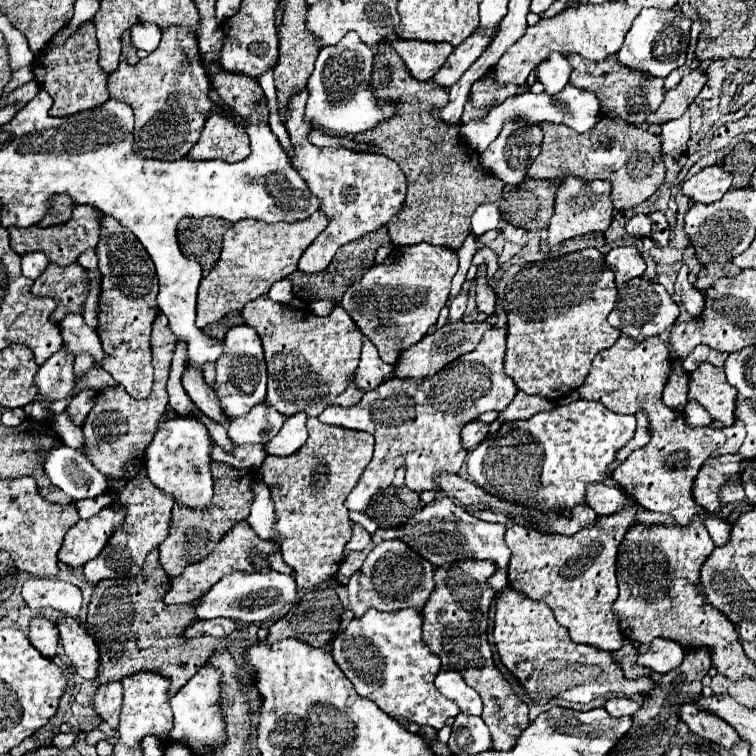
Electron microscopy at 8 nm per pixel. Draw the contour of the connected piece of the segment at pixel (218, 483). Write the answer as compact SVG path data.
M223 462L211 464L211 476L215 482L215 494L209 506L205 508L189 508L183 504L175 504L171 512L171 526L169 536L161 542L159 554L161 554L161 566L163 570L173 578L183 572L187 564L203 560L217 544L217 540L223 538L223 534L237 522L245 520L249 516L249 508L253 504L253 482L257 480L255 470L239 470Z

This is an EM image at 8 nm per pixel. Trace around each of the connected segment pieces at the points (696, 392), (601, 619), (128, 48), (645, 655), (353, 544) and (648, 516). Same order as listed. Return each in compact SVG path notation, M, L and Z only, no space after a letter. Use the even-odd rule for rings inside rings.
M703 362L695 372L691 372L689 398L699 400L699 404L721 426L731 426L735 422L737 390L725 380L723 368Z
M629 498L619 512L611 516L599 518L599 526L589 526L577 532L575 536L561 536L561 534L541 534L527 526L509 526L505 534L505 542L511 548L511 564L509 564L509 586L515 590L525 592L531 600L541 600L551 606L555 612L557 622L569 630L569 636L573 642L591 644L595 648L603 650L619 650L625 642L625 636L619 630L619 618L613 612L613 602L617 600L617 550L623 540L623 536L637 526L637 510L635 510L635 498Z
M129 30L123 34L123 58L129 62L129 64L135 64L139 58L137 58L137 50L133 48L133 42L131 42L131 36L129 36Z
M653 640L651 644L641 644L639 646L639 656L637 662L639 666L651 668L653 672L659 674L667 674L671 670L675 670L681 662L683 662L683 648L679 644L675 644L673 640Z
M355 524L355 526L353 526L353 536L351 536L351 540L347 542L345 548L347 548L347 550L363 550L369 540L371 540L369 532L367 532L363 526Z
M637 506L637 508L639 508L639 522L641 524L667 524L667 522L673 522L671 516L663 516L659 512L647 512L641 506Z

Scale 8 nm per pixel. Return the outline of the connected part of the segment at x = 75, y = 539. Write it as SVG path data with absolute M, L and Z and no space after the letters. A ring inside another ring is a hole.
M103 508L89 520L79 520L73 524L59 550L59 560L67 566L83 566L85 562L93 560L97 552L103 550L111 532L123 524L123 510L121 508Z

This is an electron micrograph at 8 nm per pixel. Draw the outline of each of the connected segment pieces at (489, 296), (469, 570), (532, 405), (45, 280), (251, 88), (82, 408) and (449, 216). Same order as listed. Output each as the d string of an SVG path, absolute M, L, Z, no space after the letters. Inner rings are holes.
M479 266L479 274L477 274L477 310L491 316L495 312L495 292L493 288L487 284L487 274L485 274L485 266Z
M457 560L451 564L443 564L437 566L433 572L433 580L435 580L435 590L431 592L427 604L423 606L421 614L423 614L423 640L425 644L431 648L431 652L435 652L443 666L449 668L459 668L459 672L463 674L465 682L475 688L483 700L483 722L491 728L491 736L493 736L493 748L507 752L515 746L515 740L519 738L519 734L529 726L529 718L527 718L527 704L521 702L513 690L511 684L505 680L505 676L501 674L501 670L495 666L493 662L493 652L489 648L487 642L487 626L489 626L489 606L493 602L493 598L497 596L497 592L487 586L487 580L491 578L491 574L495 572L495 562L491 560Z
M517 392L507 410L499 414L499 422L511 422L511 420L527 420L543 410L553 410L555 402L547 400L543 396L529 396L523 392Z
M49 264L45 272L35 280L33 292L35 296L51 296L57 304L53 312L53 322L61 322L69 312L81 312L83 300L87 298L87 284L83 284L83 272L79 264L57 266Z
M219 64L207 66L207 76L211 78L213 90L219 94L221 102L229 106L235 114L239 114L243 120L247 120L259 100L263 100L263 90L257 80L243 76L243 74L231 74L223 70Z
M83 390L79 396L75 396L67 408L67 414L71 416L73 422L83 424L85 416L89 414L91 406L93 406L93 398L95 398L95 390Z
M385 42L381 44L383 48L377 48L375 52L375 64L373 64L373 72L371 72L371 88L375 92L377 100L383 102L391 102L395 104L395 114L381 120L375 128L359 132L359 134L347 134L345 138L351 138L357 144L367 144L373 146L369 152L377 152L383 154L391 160L395 160L399 164L399 168L403 170L405 178L407 178L407 196L405 202L399 208L397 214L397 222L391 220L387 224L389 228L389 236L391 242L395 246L413 246L413 244L421 244L421 242L429 242L429 244L439 244L439 246L447 246L447 248L461 248L461 244L465 242L465 238L471 232L471 216L475 212L477 206L481 204L491 204L497 202L501 198L503 192L503 182L495 176L491 176L491 172L487 172L487 168L481 168L479 162L479 152L475 152L461 136L459 136L459 128L461 122L457 124L445 124L441 120L435 120L431 116L431 108L443 108L449 100L449 90L431 82L419 82L411 76L411 72L407 70L405 62L401 60L401 56L395 52L395 48ZM411 138L419 138L415 144L411 142Z

